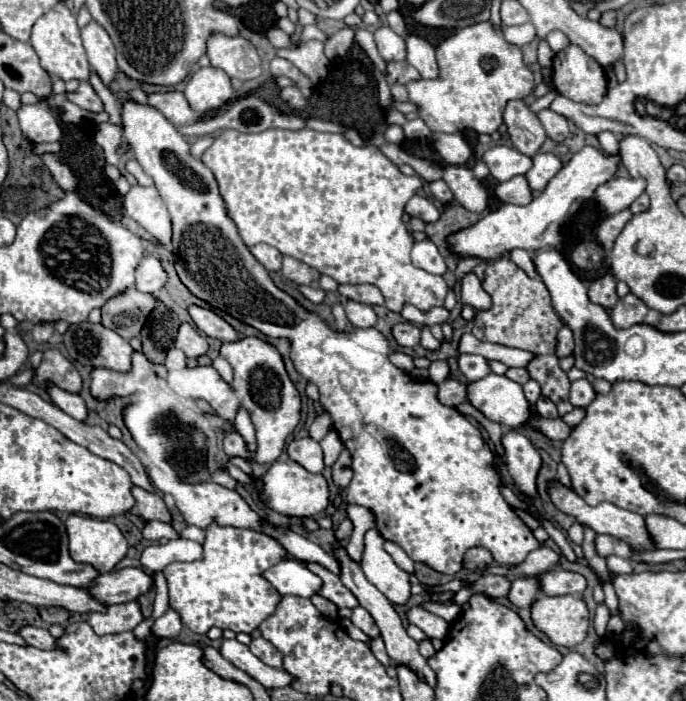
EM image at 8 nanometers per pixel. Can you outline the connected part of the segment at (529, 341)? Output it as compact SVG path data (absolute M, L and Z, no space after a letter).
M499 257L487 265L483 289L493 297L493 307L477 313L473 321L473 335L489 343L531 351L534 359L529 362L526 369L530 378L541 385L543 397L551 399L553 403L567 399L571 383L567 373L560 368L559 359L555 355L555 345L557 345L555 337L557 331L563 327L563 321L555 313L543 281L539 277L529 277L509 257Z

